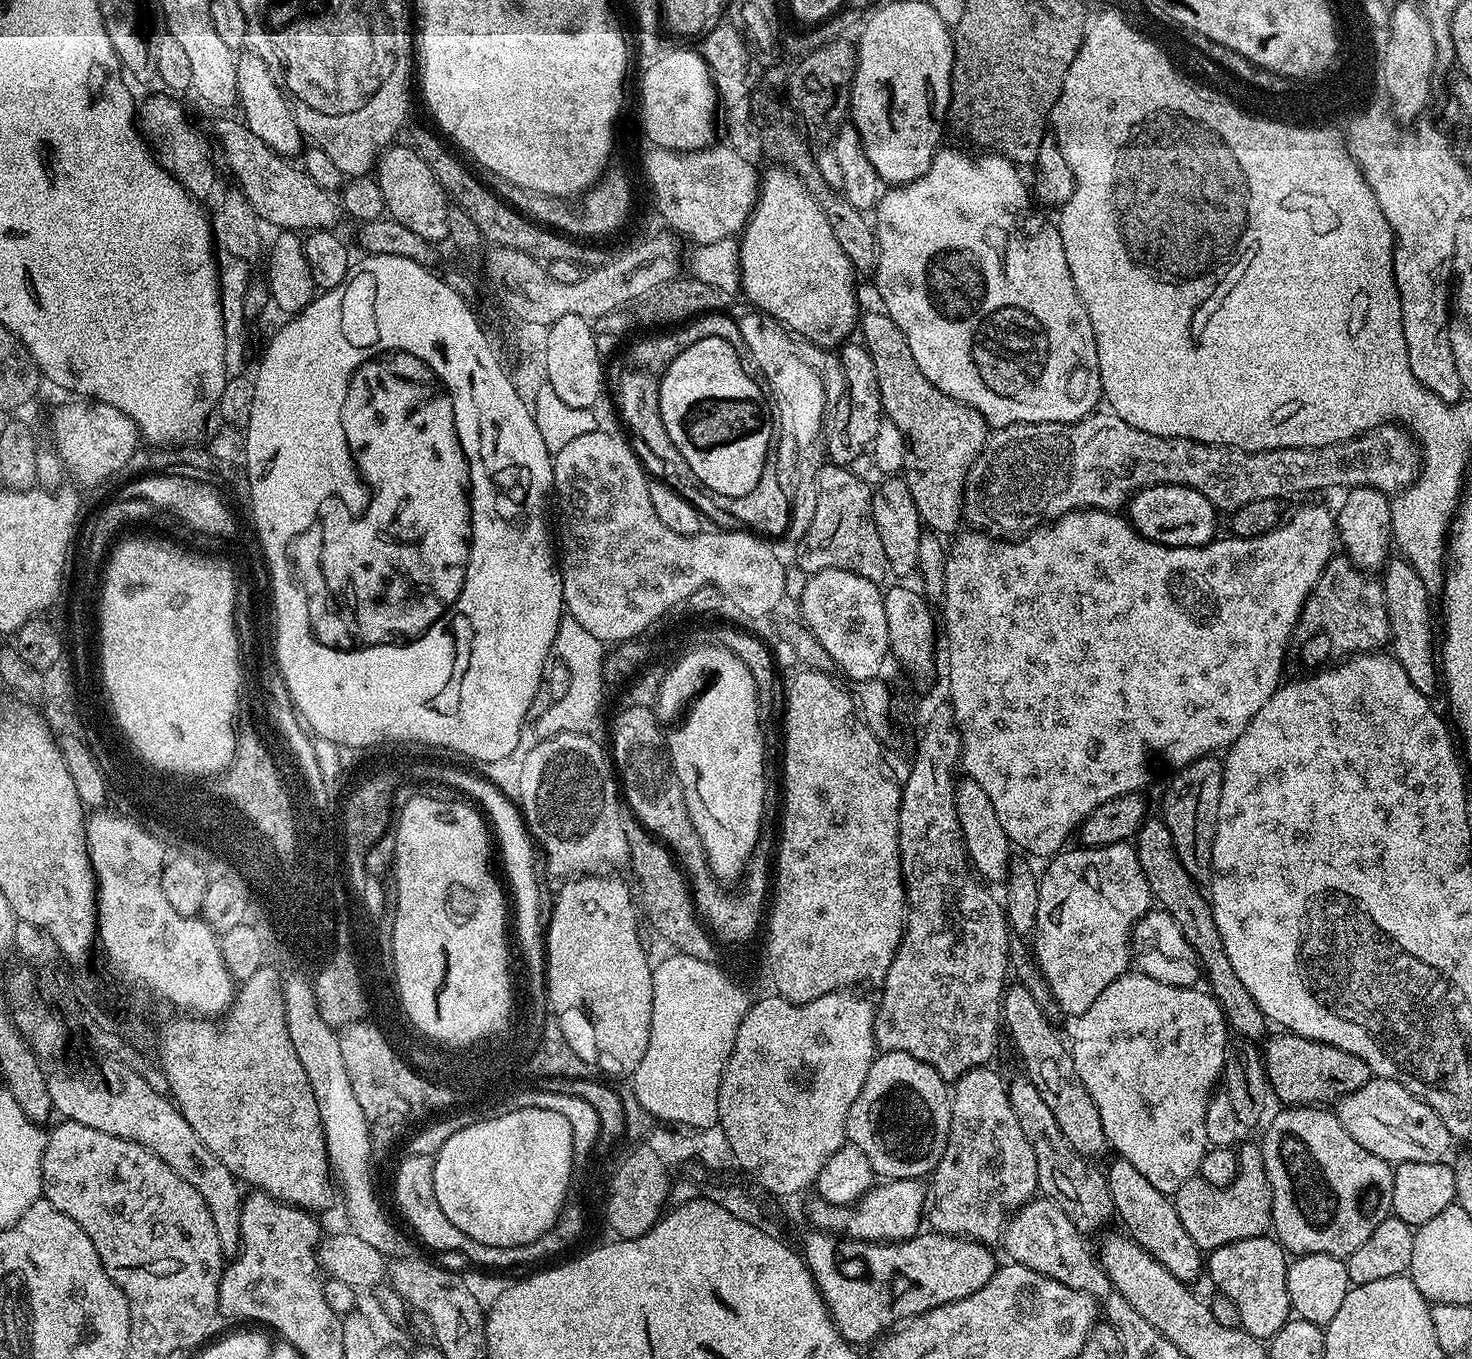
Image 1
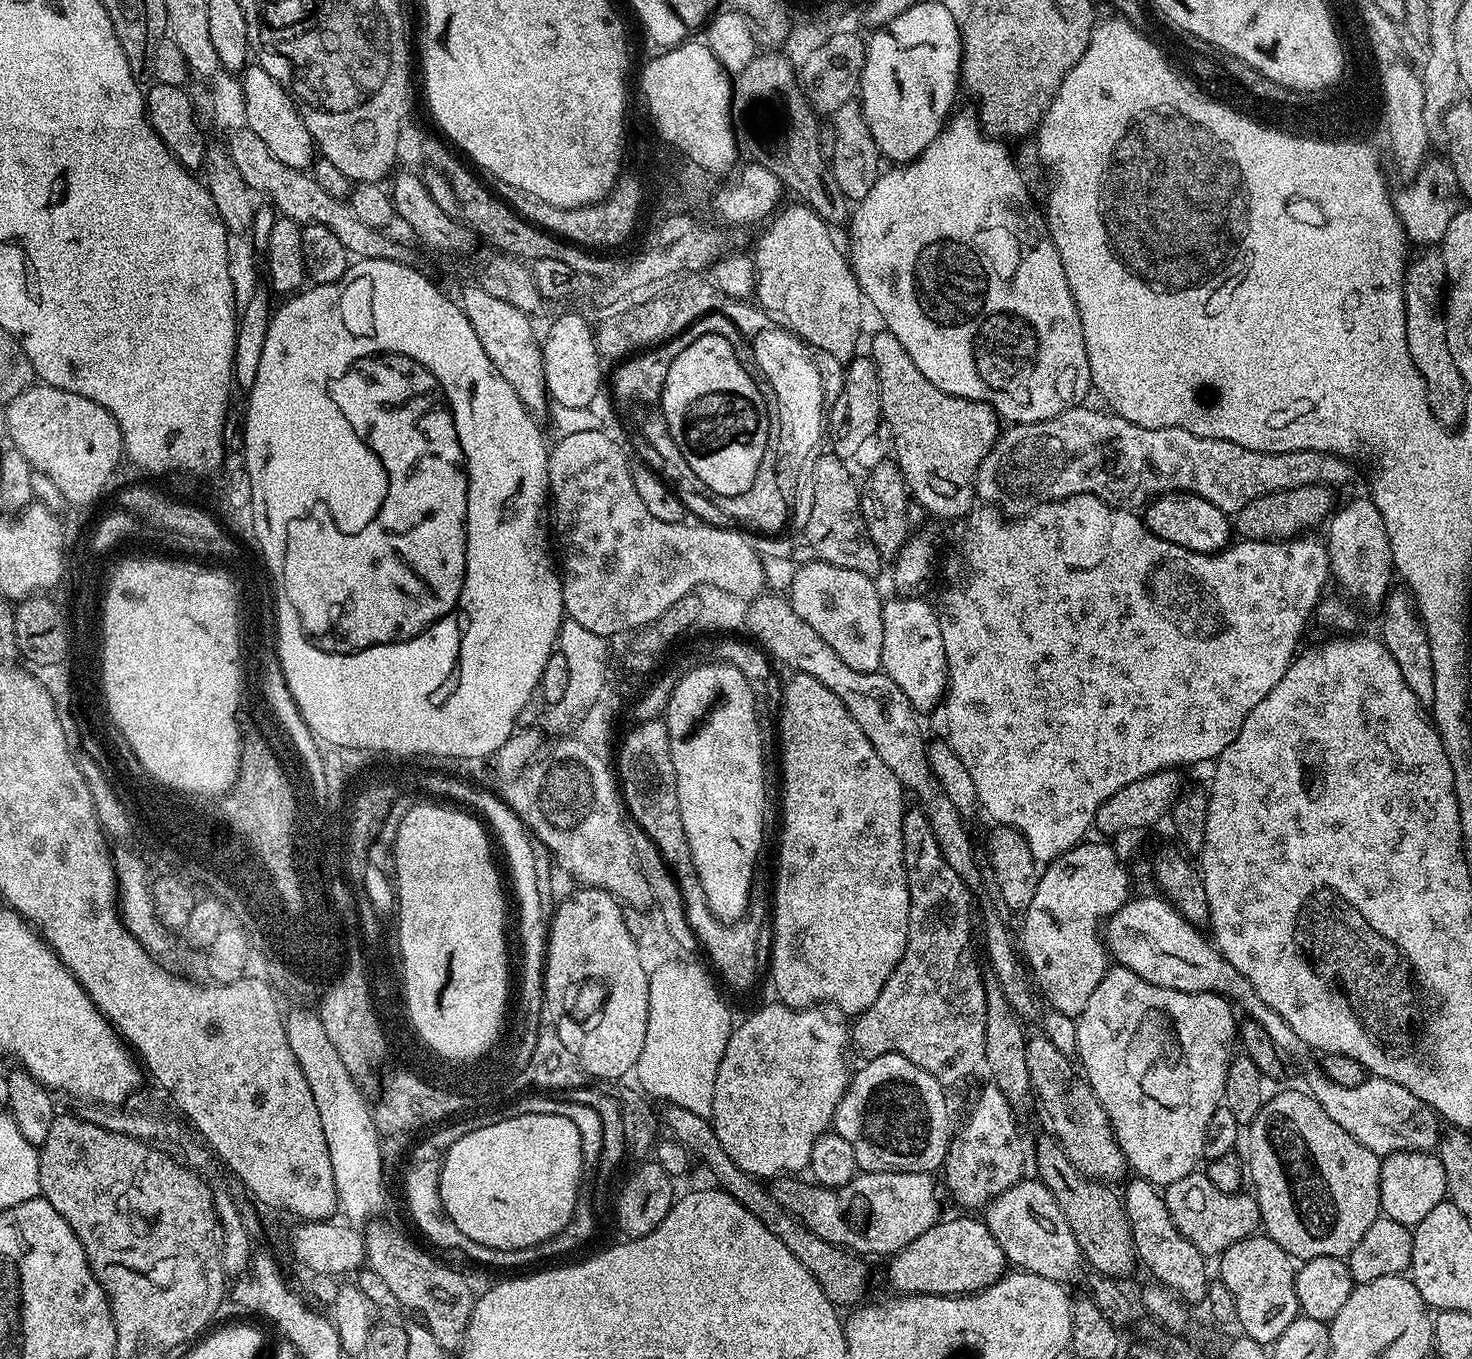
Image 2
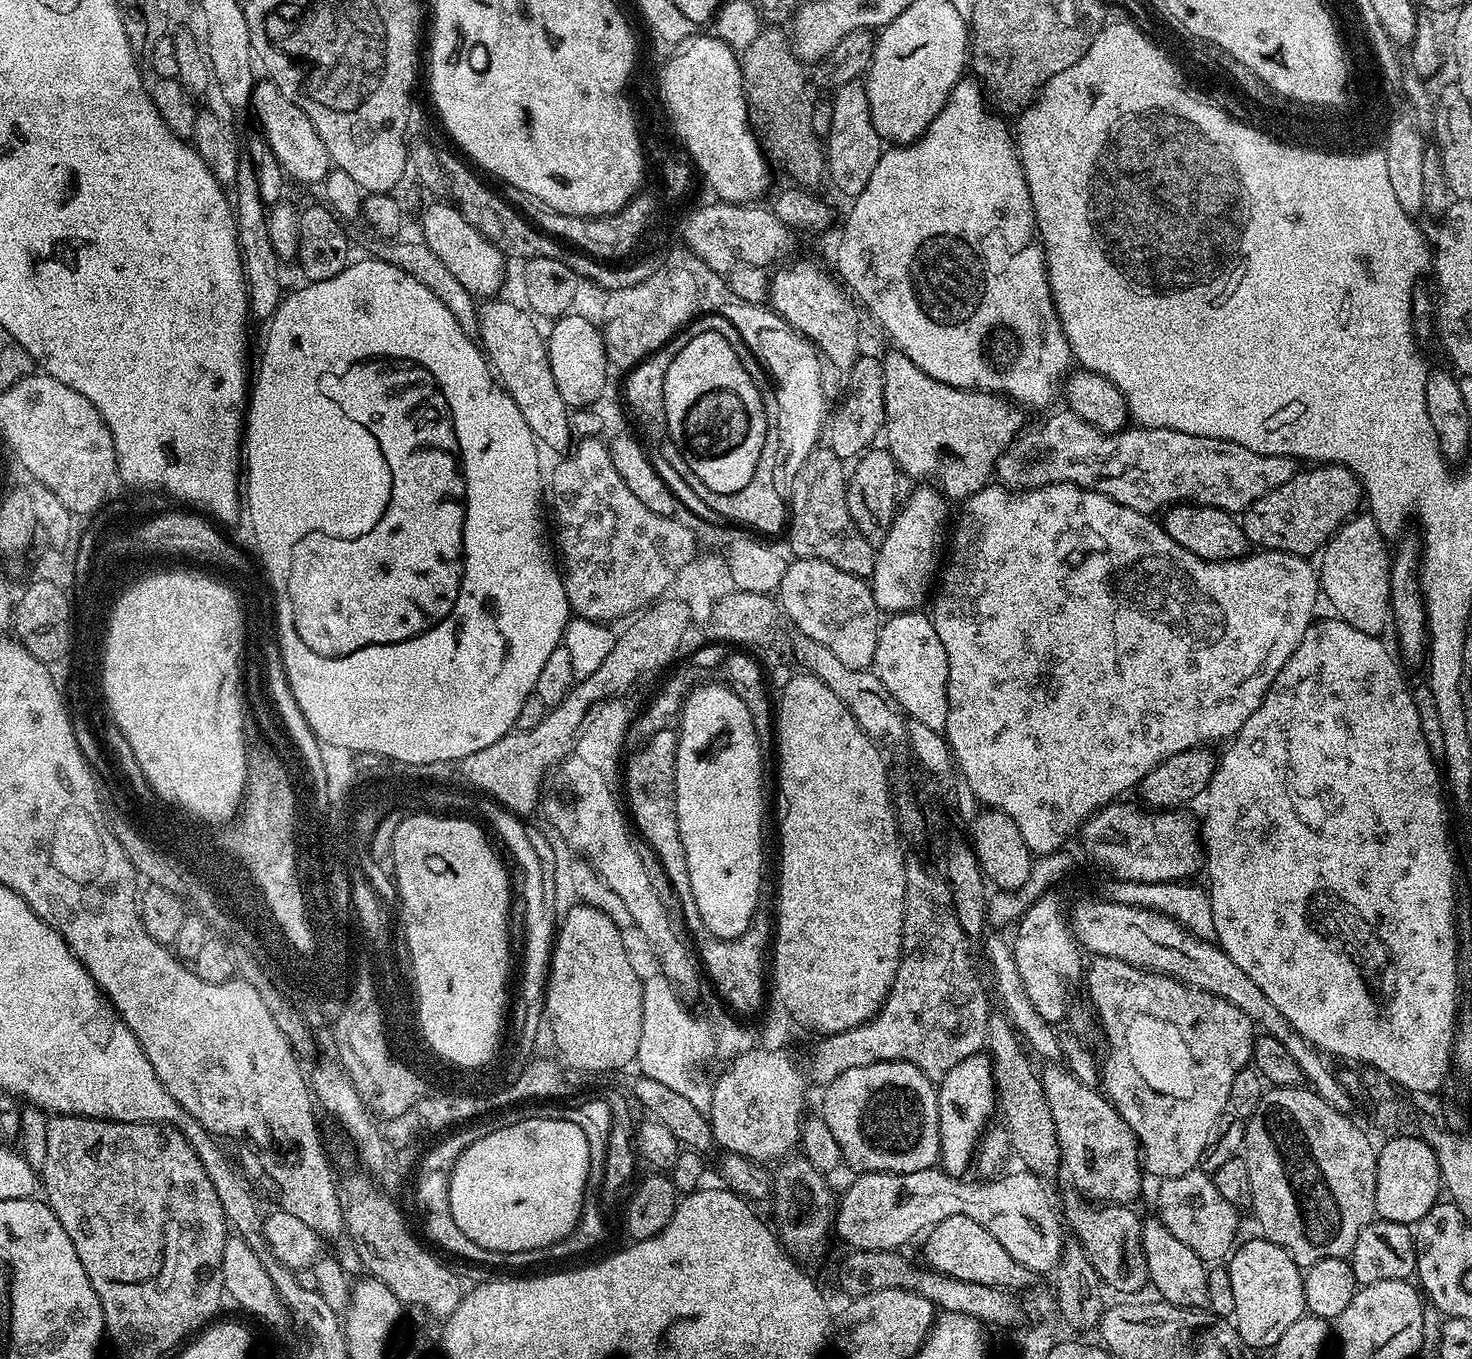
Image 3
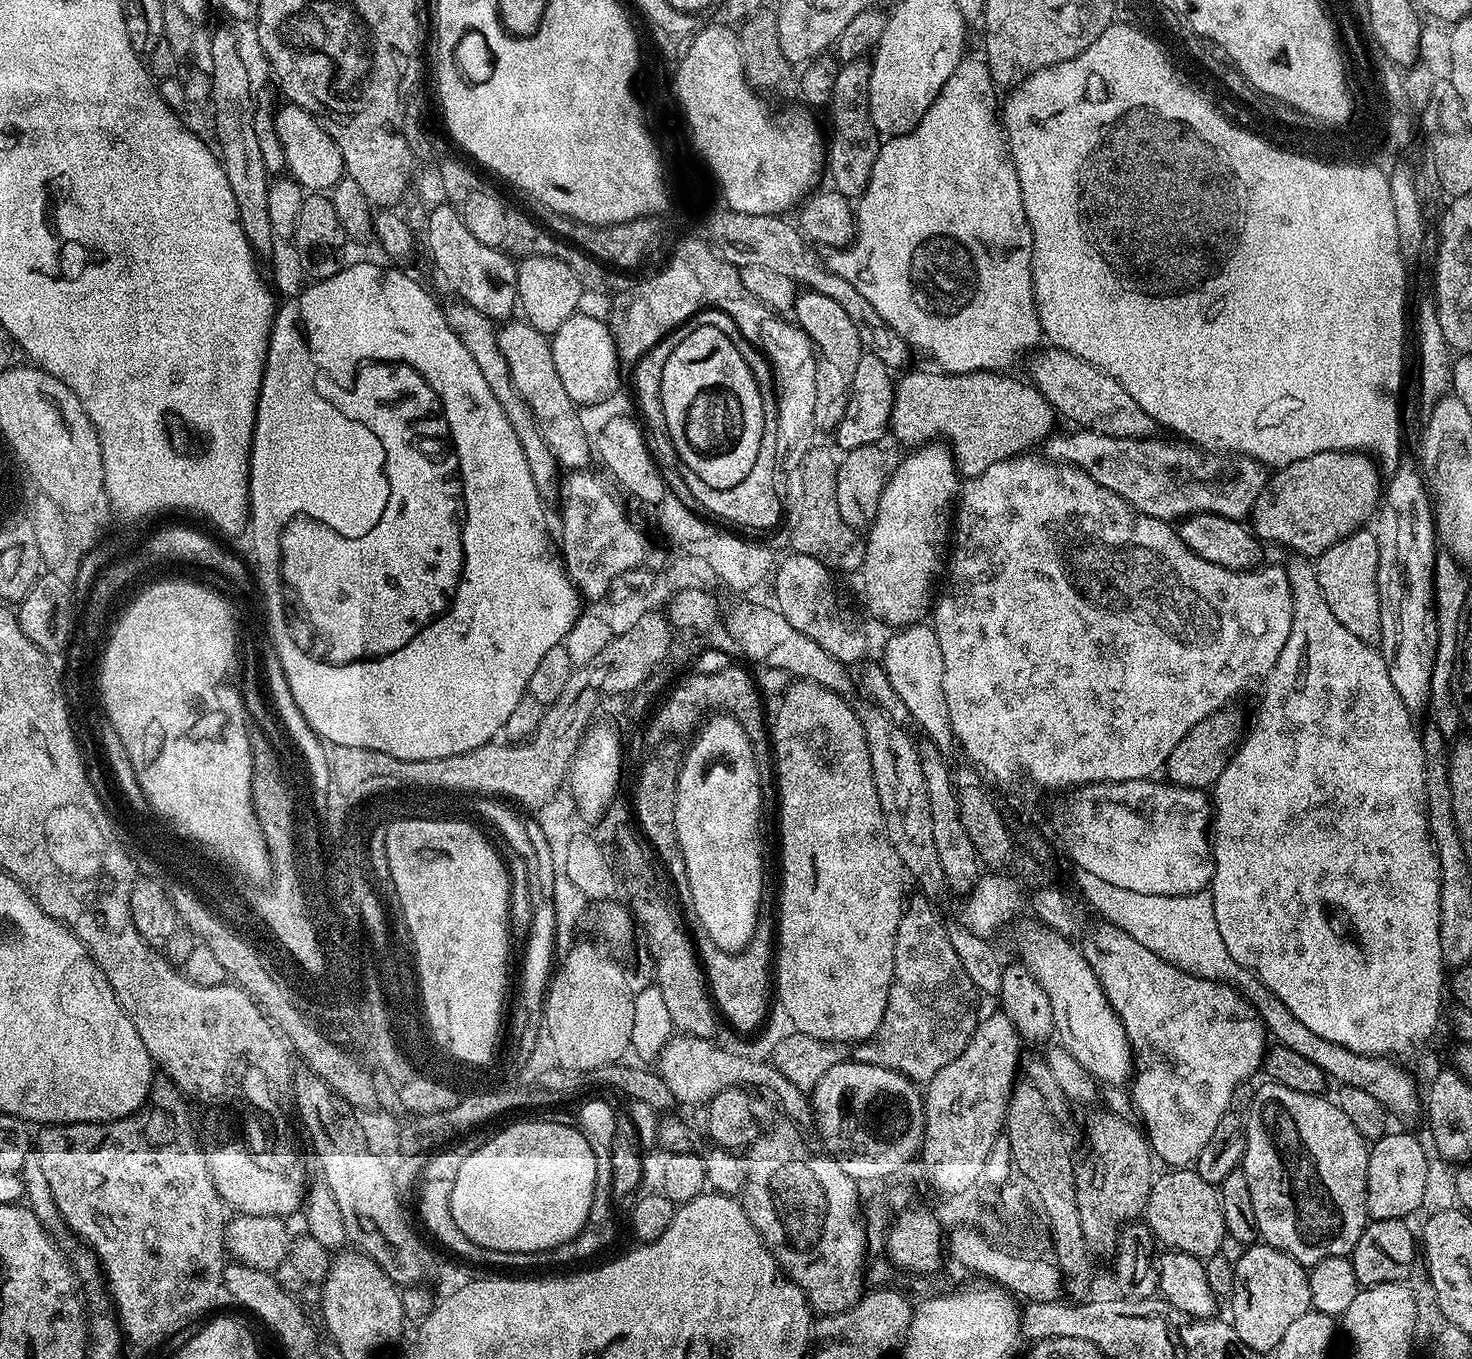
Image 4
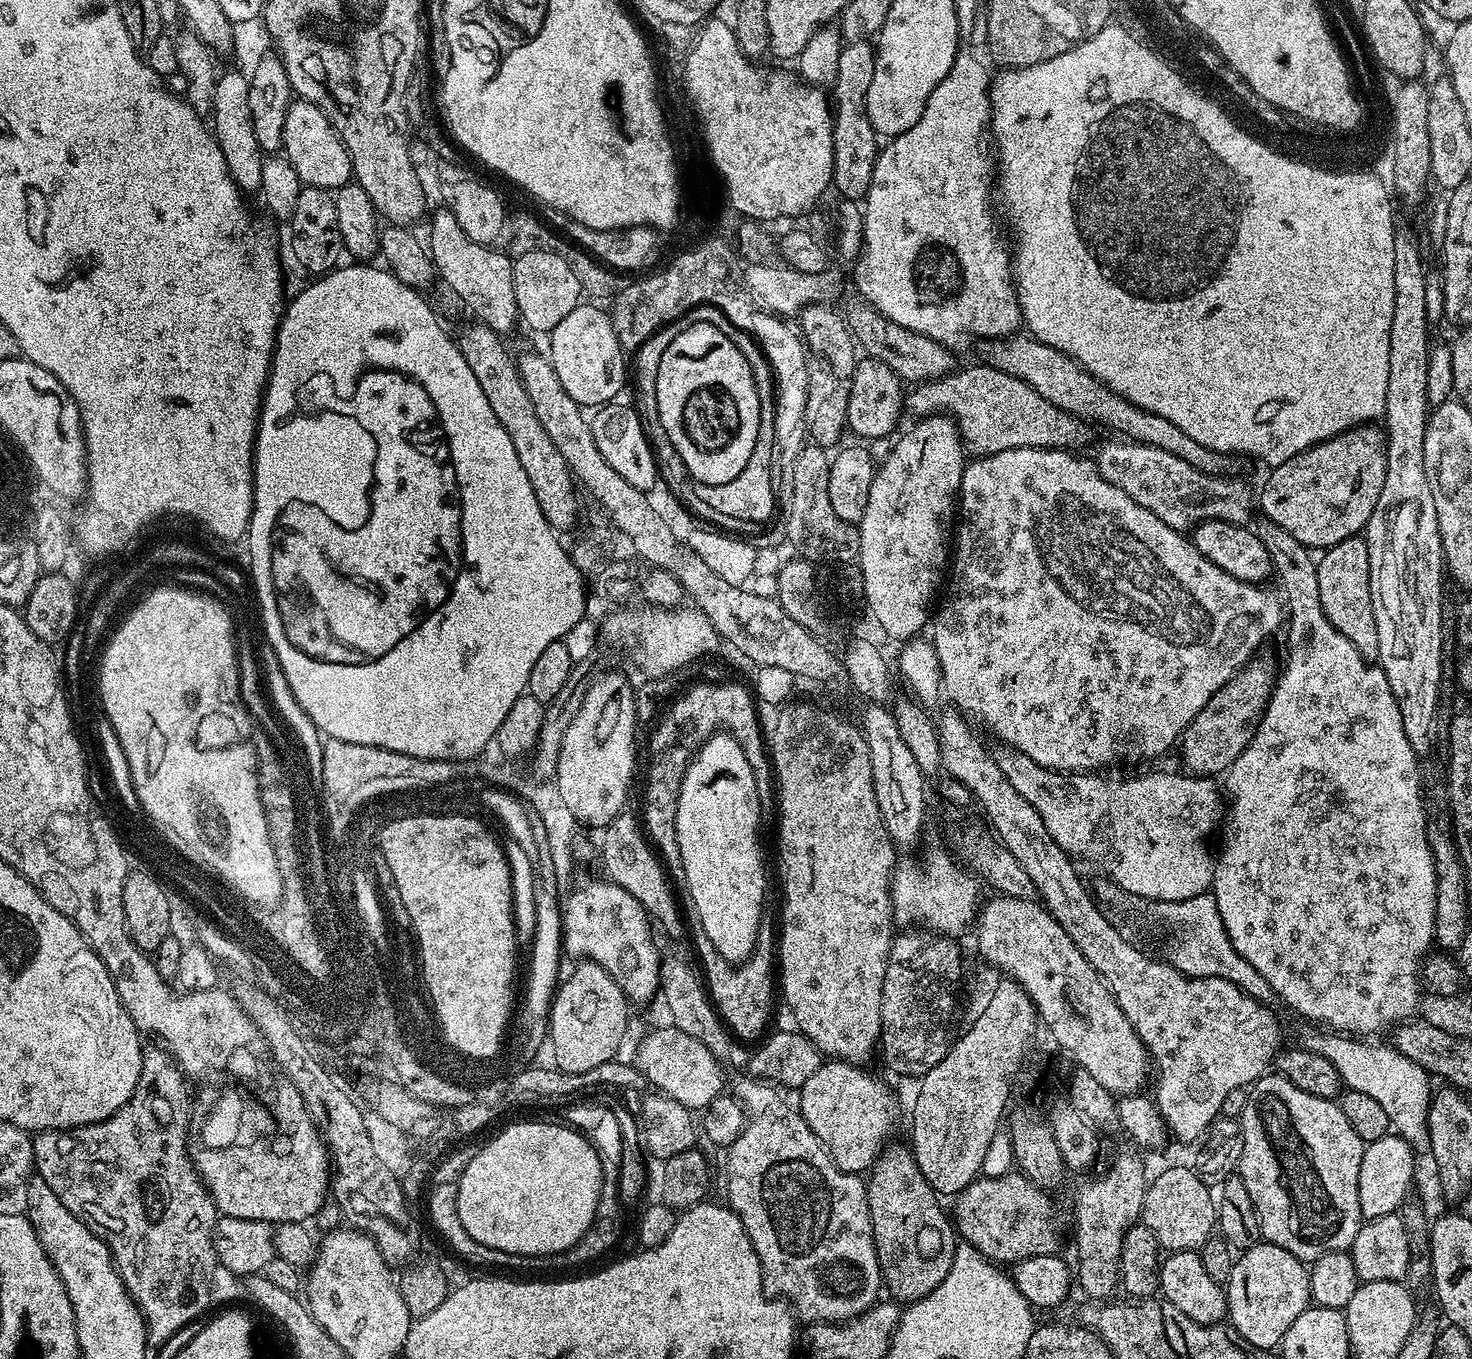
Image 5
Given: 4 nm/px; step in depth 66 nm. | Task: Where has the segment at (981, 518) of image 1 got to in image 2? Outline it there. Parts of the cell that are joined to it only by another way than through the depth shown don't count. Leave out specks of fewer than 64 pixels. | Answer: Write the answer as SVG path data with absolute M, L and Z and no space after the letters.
M1089 406L1066 409L1049 420L1033 424L1013 424L1001 431L996 444L986 454L982 466L976 472L974 492L985 505L999 510L1005 517L1019 518L1029 515L1037 506L1053 500L1065 500L1078 494L1097 496L1115 508L1140 510L1149 502L1170 492L1192 492L1206 498L1220 510L1235 514L1250 501L1265 493L1294 490L1298 486L1322 484L1337 487L1352 476L1352 468L1345 457L1322 451L1262 452L1246 450L1234 442L1218 438L1202 438L1181 428L1147 428L1134 426L1126 418L1111 411L1099 412Z

